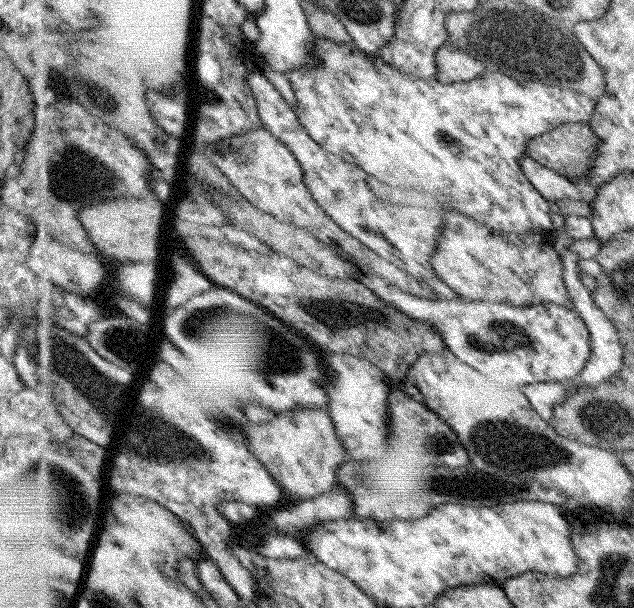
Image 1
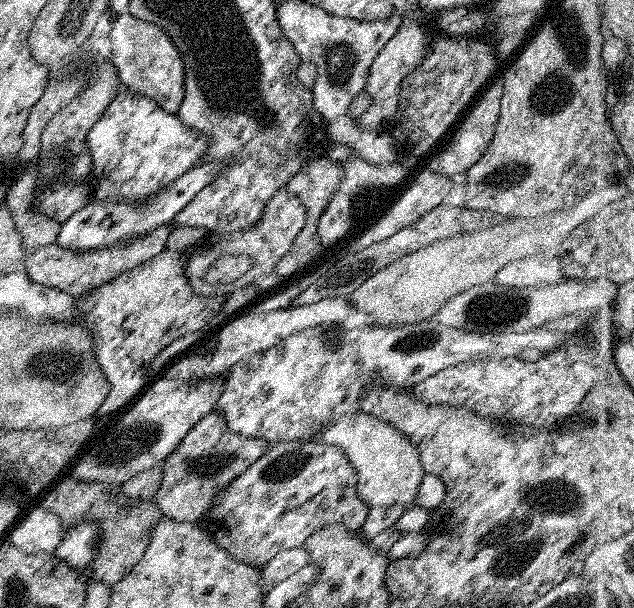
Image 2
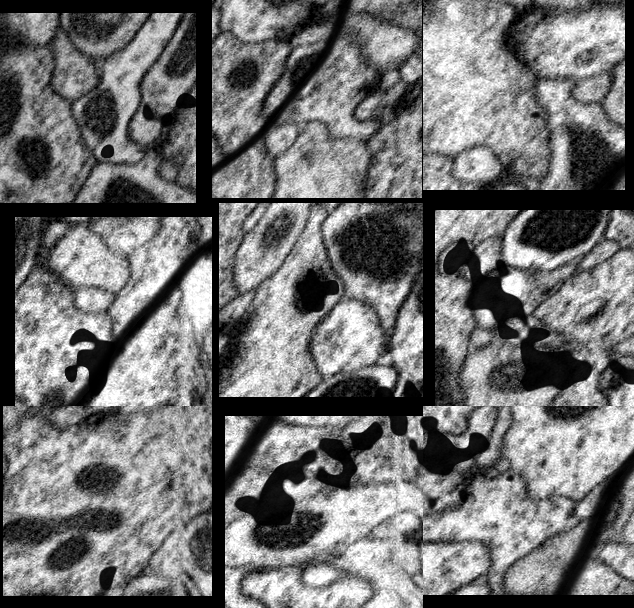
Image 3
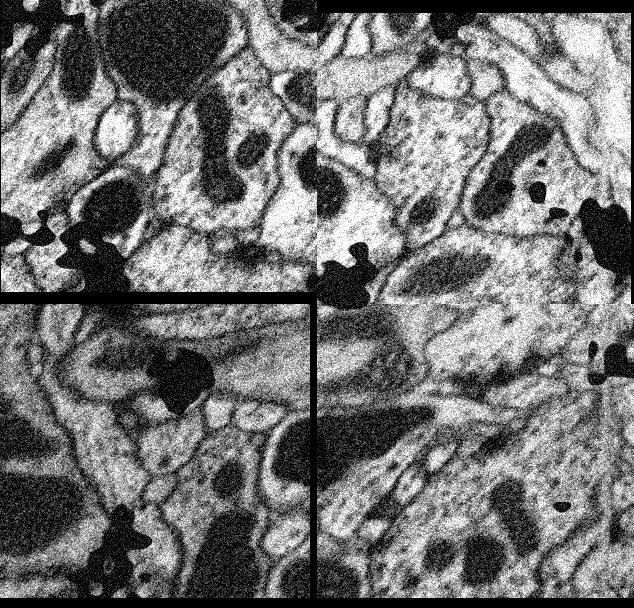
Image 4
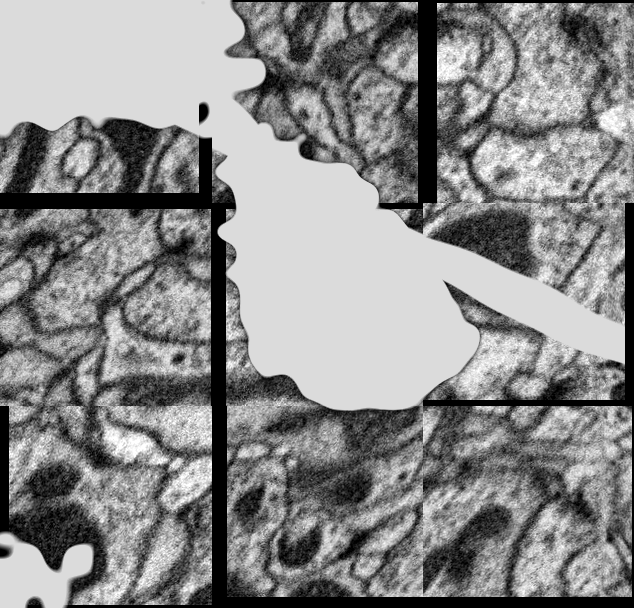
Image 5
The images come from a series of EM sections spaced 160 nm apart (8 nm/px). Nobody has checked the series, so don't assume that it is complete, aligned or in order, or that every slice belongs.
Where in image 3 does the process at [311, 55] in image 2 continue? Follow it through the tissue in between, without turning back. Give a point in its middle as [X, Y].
[104, 115]

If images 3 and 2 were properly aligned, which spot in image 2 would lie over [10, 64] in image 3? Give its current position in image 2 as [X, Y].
[235, 51]

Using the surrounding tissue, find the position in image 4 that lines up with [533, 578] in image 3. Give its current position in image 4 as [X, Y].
[296, 363]

